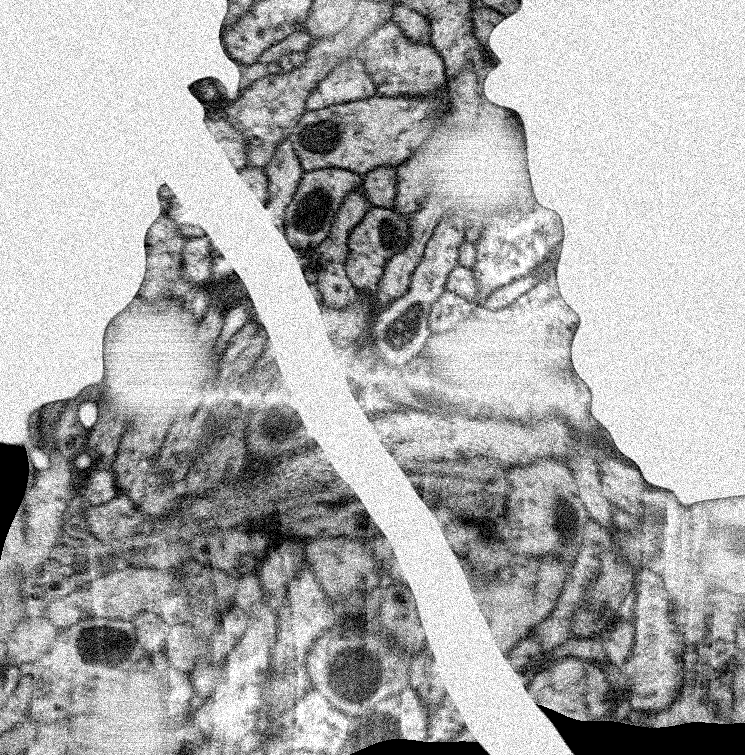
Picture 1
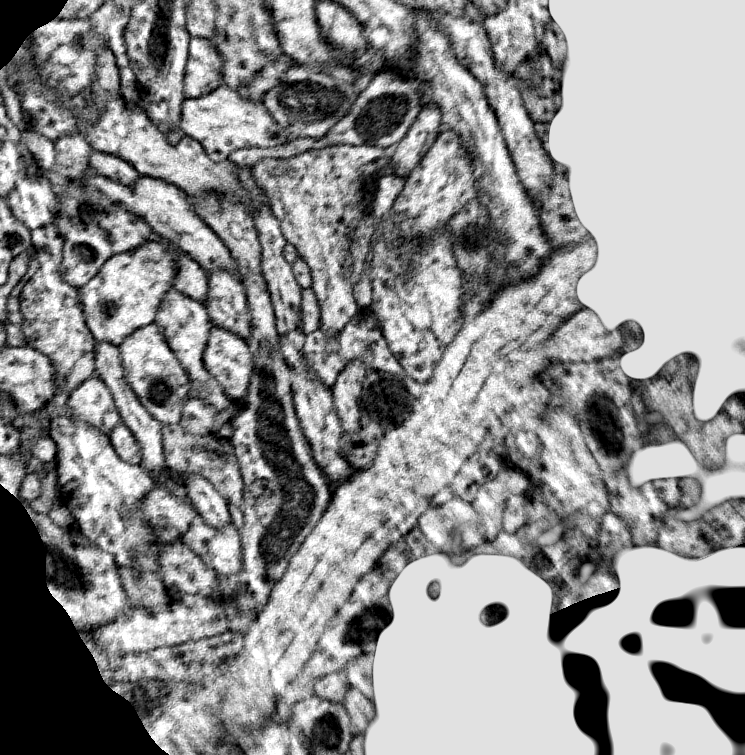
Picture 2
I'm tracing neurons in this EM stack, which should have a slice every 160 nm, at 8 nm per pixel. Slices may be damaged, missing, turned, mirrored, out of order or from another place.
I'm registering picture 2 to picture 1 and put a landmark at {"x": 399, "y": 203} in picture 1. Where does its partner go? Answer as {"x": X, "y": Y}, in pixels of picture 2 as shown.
{"x": 223, "y": 295}

